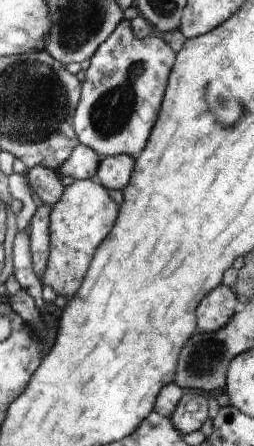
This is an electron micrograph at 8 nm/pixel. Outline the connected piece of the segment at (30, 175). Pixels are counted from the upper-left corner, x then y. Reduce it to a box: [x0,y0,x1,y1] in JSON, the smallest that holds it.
[25,164,65,209]

